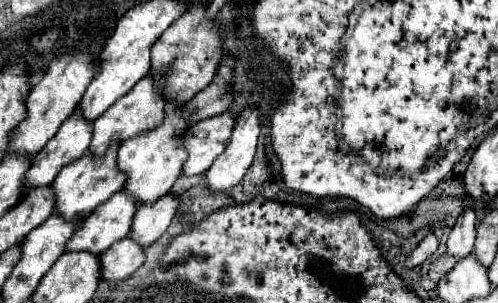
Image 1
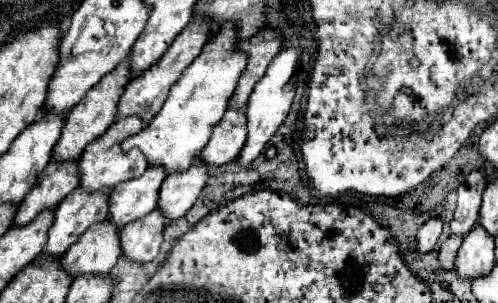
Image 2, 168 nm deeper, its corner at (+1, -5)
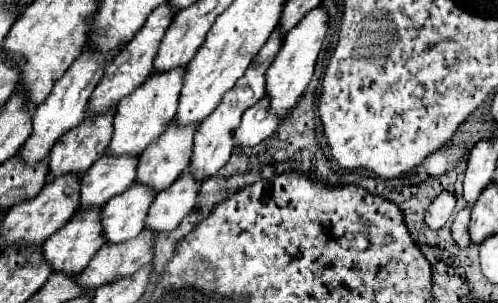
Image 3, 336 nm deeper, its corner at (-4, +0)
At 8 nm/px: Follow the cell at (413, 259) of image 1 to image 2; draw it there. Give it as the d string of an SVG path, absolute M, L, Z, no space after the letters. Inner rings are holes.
M432 216L428 222L424 222L424 224L420 226L418 236L416 236L416 240L418 240L418 250L420 250L420 252L430 252L430 250L434 248L436 240L438 240L440 234L442 234L442 226L444 226L444 222L440 220L440 216Z

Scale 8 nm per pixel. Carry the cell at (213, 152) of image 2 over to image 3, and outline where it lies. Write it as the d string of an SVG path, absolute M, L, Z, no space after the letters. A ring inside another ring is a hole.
M263 97L243 113L239 127L233 131L233 141L237 147L253 147L277 131L281 123L275 119L275 115L267 113L267 107L269 99Z

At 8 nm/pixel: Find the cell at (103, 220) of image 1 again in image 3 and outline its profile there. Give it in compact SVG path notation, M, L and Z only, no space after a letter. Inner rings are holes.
M171 123L169 129L141 153L135 181L153 193L169 189L189 165L195 131L197 127L179 129Z

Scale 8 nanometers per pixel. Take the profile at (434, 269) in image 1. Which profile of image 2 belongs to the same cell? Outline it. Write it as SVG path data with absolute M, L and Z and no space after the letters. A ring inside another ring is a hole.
M450 234L442 246L440 246L440 254L438 254L438 260L440 260L440 266L444 266L446 270L452 270L454 268L454 258L458 254L458 248L462 244L462 236L460 234Z

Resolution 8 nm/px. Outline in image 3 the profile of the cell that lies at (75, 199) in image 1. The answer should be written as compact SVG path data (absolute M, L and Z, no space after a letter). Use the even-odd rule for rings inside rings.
M183 67L159 73L149 77L137 91L127 95L125 99L119 101L115 119L113 119L113 137L107 147L107 155L119 157L119 155L133 155L139 157L145 147L149 147L161 131L165 131L175 117L177 103L179 103L179 91L181 91L181 79L183 79Z

